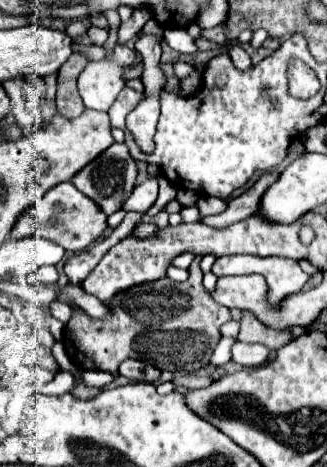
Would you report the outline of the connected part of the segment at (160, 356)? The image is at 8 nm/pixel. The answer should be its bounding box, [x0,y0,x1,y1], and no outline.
[65,256,227,374]

